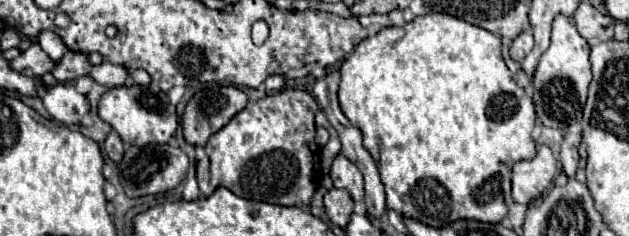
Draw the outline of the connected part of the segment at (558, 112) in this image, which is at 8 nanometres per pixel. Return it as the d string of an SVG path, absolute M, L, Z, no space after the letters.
M557 16L553 22L551 46L543 52L539 66L533 78L533 102L537 118L547 128L565 130L571 122L581 122L583 106L587 100L587 88L591 82L591 62L589 62L589 44L577 32L567 16Z

